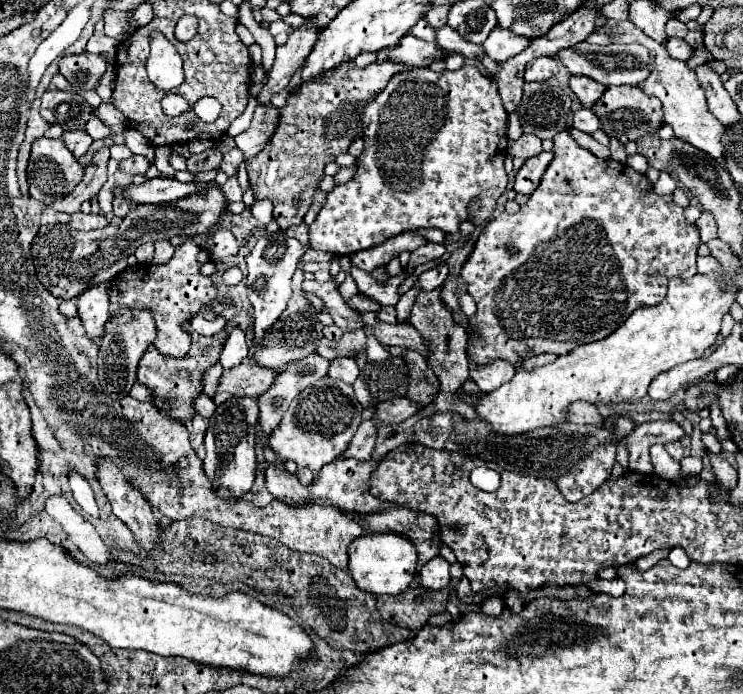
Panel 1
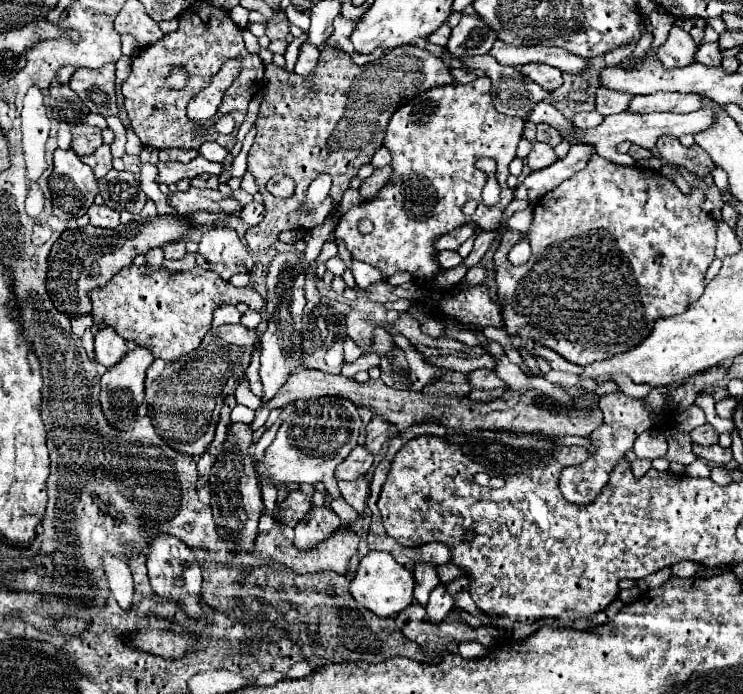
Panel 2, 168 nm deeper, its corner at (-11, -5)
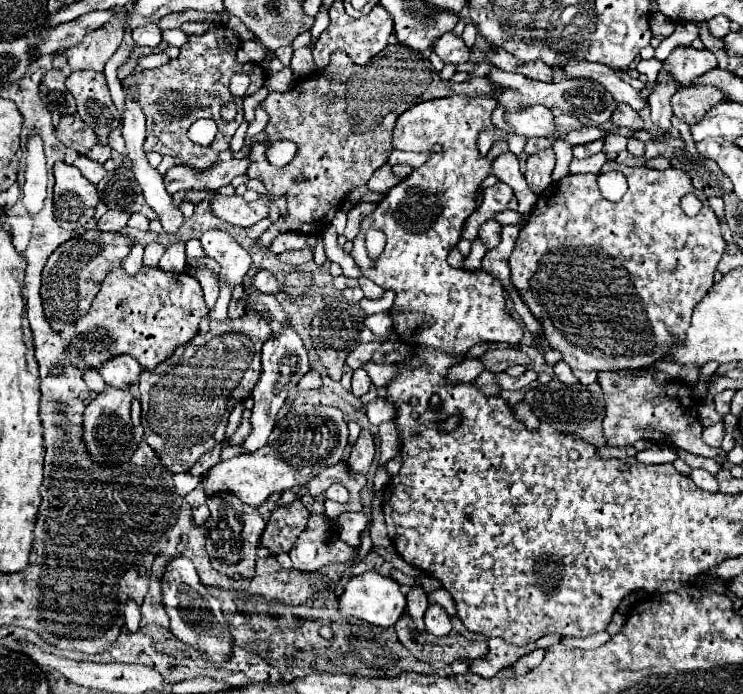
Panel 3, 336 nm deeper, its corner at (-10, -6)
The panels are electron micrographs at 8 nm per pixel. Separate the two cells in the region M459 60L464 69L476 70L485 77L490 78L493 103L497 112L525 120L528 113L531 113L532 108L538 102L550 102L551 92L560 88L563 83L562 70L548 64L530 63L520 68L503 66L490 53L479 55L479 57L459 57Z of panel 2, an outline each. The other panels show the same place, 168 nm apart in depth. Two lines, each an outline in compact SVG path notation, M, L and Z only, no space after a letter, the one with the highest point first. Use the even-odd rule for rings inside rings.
M490 53L479 55L479 57L459 57L459 60L464 69L476 70L485 77L490 78L493 103L497 112L526 120L528 113L531 113L532 108L538 102L550 102L551 100L551 92L543 90L539 84L528 77L524 77L519 67L503 66Z
M530 63L525 64L520 69L524 77L530 78L530 80L539 84L543 90L547 90L547 92L554 92L562 86L562 70L556 69L555 66L542 63Z

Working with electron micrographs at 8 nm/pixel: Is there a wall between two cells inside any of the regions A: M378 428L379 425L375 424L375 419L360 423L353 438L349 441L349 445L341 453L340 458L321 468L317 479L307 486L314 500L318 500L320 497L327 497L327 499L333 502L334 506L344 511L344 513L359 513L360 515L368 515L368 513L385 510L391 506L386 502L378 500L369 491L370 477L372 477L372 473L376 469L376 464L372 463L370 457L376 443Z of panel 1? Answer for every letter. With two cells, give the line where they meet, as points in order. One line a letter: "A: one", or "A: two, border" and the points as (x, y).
A: two, border (340, 458), (355, 459), (369, 460)

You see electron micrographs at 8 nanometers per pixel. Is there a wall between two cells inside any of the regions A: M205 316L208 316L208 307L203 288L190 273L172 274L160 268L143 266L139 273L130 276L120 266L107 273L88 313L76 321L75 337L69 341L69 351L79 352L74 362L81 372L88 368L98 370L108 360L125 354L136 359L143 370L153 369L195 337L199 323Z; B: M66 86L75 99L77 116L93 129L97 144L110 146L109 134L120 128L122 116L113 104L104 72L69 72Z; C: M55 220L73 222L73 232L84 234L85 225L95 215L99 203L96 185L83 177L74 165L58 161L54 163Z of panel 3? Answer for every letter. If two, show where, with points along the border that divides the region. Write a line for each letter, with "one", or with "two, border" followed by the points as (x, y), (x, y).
A: one
B: one
C: one

